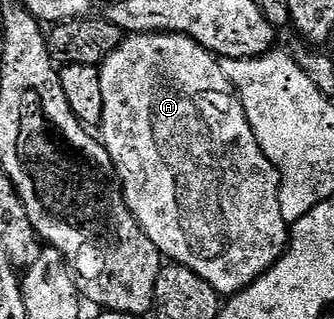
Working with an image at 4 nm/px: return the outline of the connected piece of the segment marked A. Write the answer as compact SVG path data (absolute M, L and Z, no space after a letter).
M159 32L157 34L131 34L123 37L116 52L112 52L112 56L106 58L100 69L102 72L100 88L104 92L104 116L100 127L100 141L112 160L114 173L118 176L122 194L126 197L126 203L132 216L136 216L140 228L144 228L148 240L156 244L163 259L186 266L192 272L196 272L196 276L208 280L208 284L212 284L212 288L220 296L238 294L245 286L253 284L262 274L267 274L280 261L286 250L286 244L290 241L288 224L284 220L284 212L280 210L282 178L277 168L268 160L268 156L264 156L248 124L248 116L244 112L242 101L238 99L238 91L234 89L228 76L224 76L221 61L184 34Z

